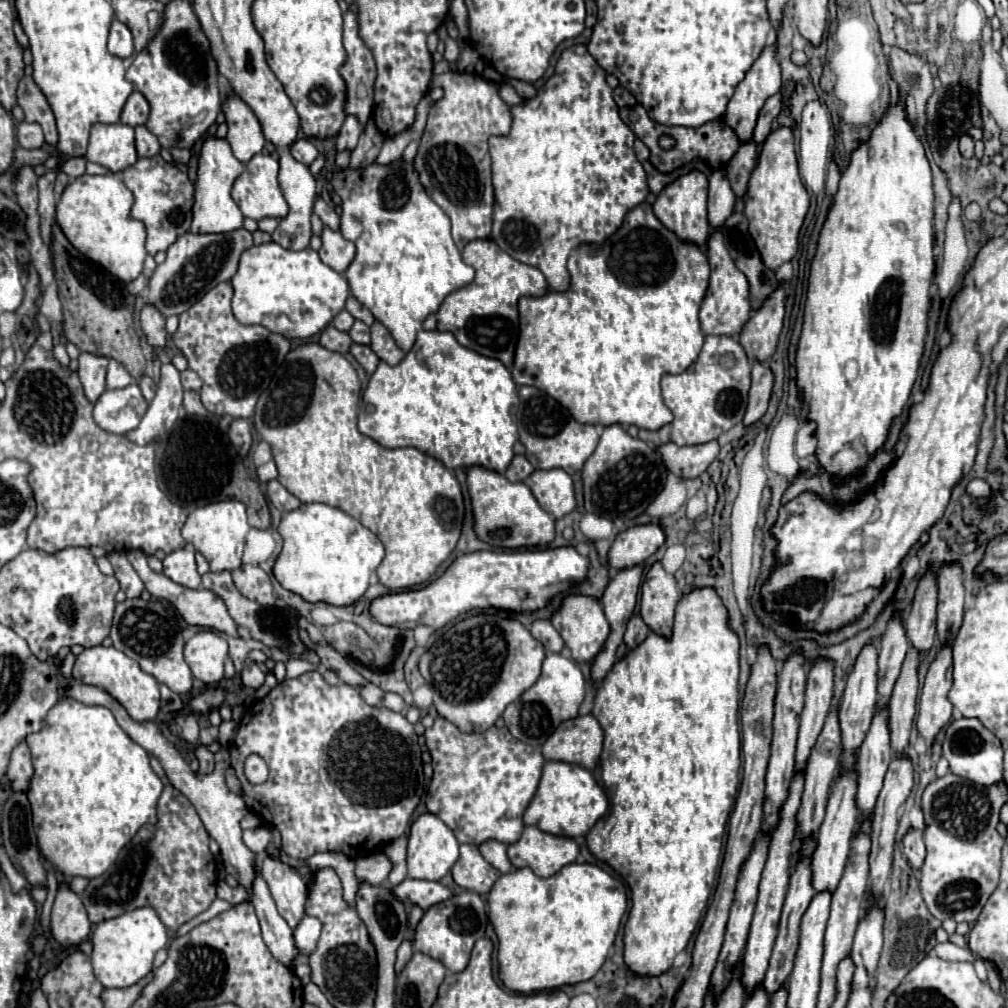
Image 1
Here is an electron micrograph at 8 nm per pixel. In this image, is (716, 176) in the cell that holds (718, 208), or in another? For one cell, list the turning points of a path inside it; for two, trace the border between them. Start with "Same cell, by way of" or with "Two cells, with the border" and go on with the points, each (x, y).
Same cell, by way of (716, 192)

